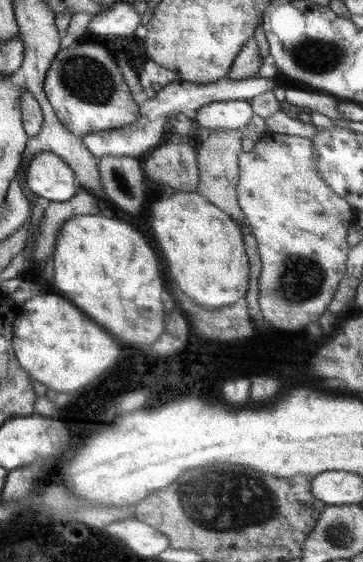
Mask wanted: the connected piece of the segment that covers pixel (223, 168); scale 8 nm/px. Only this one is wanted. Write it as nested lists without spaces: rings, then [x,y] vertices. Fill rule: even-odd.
[[[241,127],[237,130],[215,129],[209,132],[207,140],[201,141],[198,149],[198,169],[200,172],[200,181],[196,192],[205,196],[211,204],[225,211],[239,226],[248,227],[247,218],[241,212],[237,198],[237,185],[239,180],[239,154],[241,154],[241,142],[243,136],[248,134],[247,127]]]

